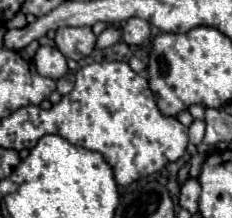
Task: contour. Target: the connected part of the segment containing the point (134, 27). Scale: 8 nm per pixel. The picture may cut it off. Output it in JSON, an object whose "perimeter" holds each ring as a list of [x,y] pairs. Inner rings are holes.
{"perimeter":[[[130,18],[126,24],[124,24],[124,34],[122,34],[122,40],[130,46],[140,46],[144,42],[150,40],[150,24],[142,18]]]}

